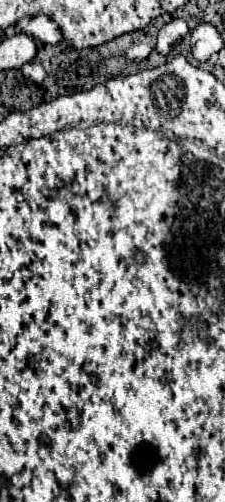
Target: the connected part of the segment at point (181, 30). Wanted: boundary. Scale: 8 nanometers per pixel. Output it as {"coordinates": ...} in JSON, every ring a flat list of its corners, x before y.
{"coordinates":[[173,19,171,23,167,23,161,31,159,31,159,41,157,41,157,51,161,55,167,55,173,45,177,45,185,35,189,33,189,27,183,19]]}

